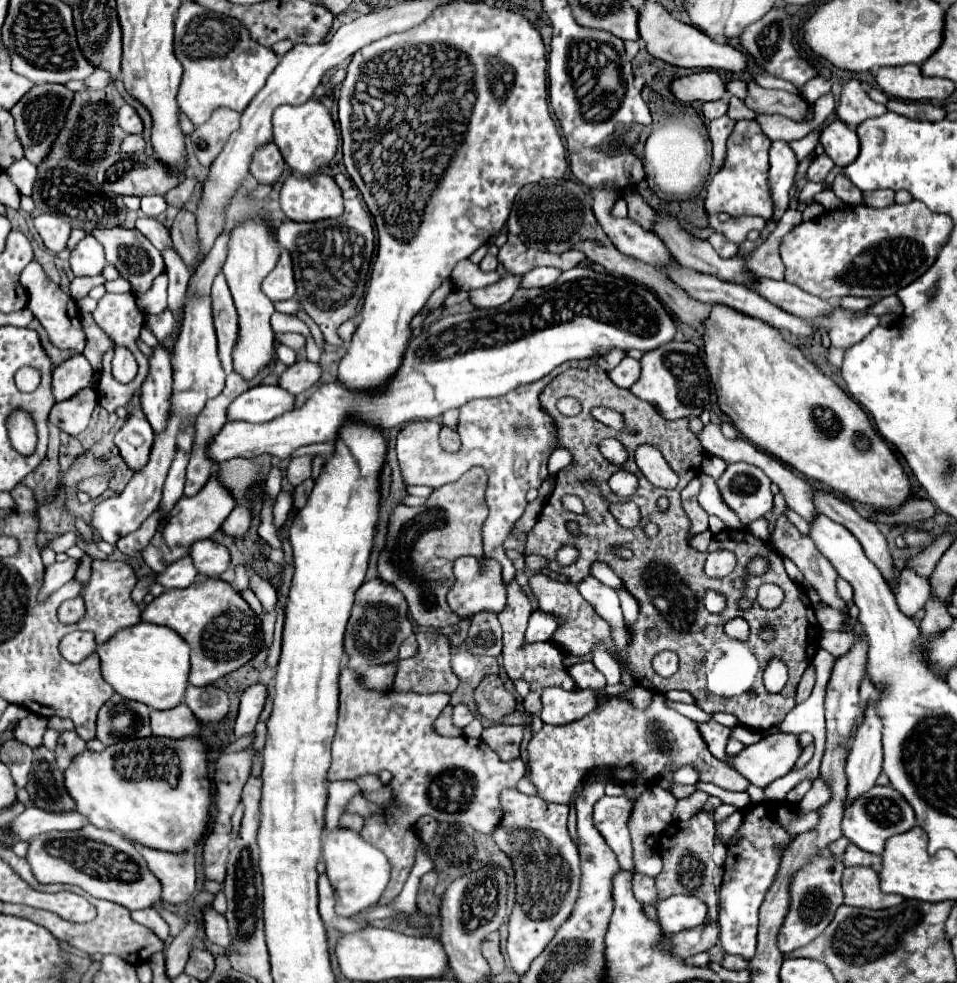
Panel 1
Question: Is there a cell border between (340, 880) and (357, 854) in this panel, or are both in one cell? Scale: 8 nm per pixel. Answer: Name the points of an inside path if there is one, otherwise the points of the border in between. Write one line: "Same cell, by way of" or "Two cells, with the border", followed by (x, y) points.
Same cell, by way of (350, 869)

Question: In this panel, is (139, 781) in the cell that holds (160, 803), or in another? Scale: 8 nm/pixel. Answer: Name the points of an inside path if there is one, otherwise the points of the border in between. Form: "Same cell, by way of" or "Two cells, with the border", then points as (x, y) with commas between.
Same cell, by way of (150, 795)

